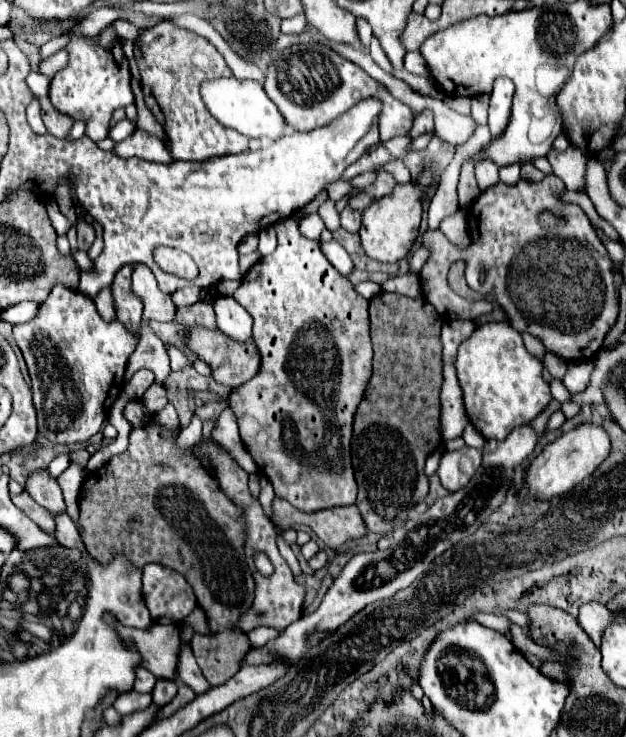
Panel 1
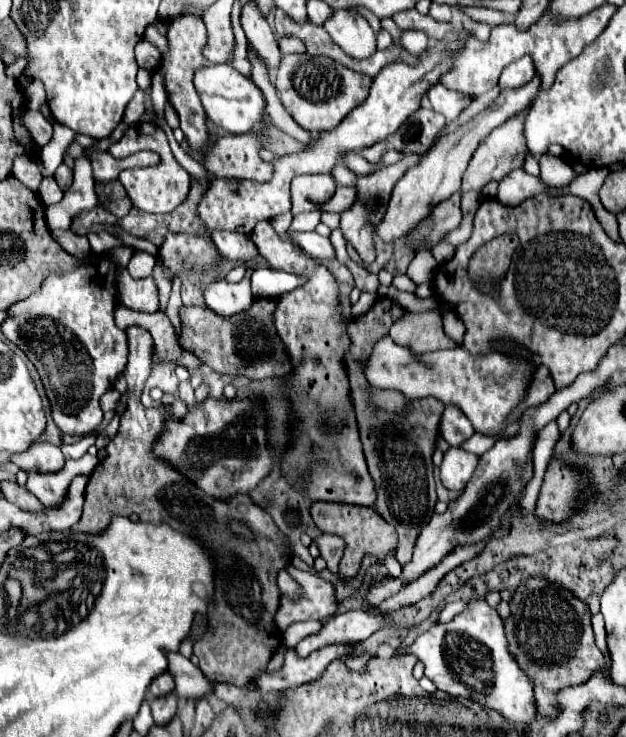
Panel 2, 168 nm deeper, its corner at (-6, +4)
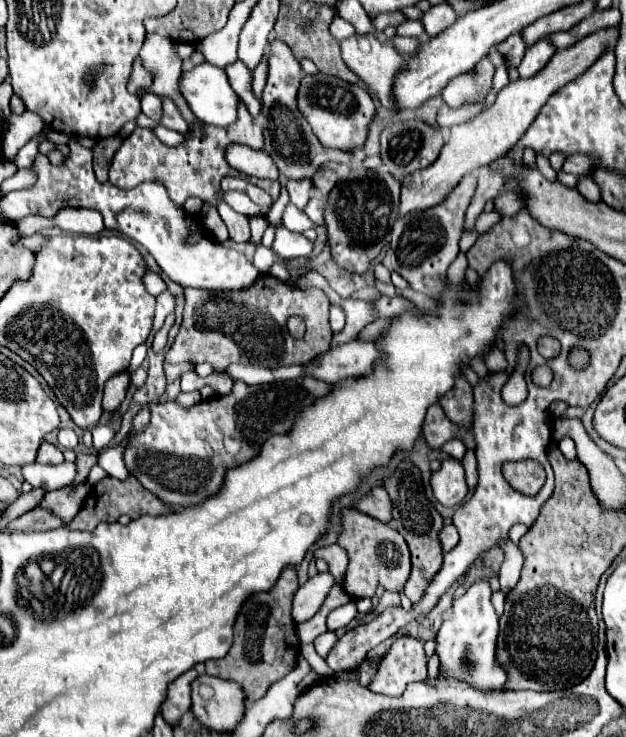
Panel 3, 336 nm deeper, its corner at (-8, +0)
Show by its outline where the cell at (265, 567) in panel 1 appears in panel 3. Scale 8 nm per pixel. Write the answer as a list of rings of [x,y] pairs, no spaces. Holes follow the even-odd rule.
[[[317,573],[303,587],[299,587],[293,597],[293,611],[291,611],[293,621],[301,623],[311,619],[321,607],[323,599],[327,597],[327,591],[331,585],[335,585],[335,581],[329,573]]]

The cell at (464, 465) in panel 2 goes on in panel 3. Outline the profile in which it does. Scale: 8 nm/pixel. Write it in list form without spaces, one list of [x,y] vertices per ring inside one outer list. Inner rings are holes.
[[[447,457],[441,463],[441,469],[433,473],[431,487],[433,487],[433,493],[439,499],[439,503],[443,503],[445,507],[461,505],[469,493],[461,461]]]

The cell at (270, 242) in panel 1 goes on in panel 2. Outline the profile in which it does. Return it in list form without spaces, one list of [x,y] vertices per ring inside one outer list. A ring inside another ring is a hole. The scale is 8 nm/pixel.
[[[309,211],[309,213],[295,215],[293,223],[291,223],[291,229],[293,231],[313,231],[319,225],[319,217],[321,217],[319,211]]]

